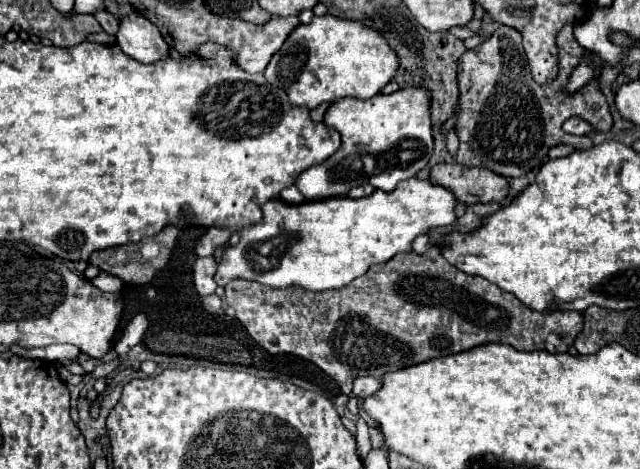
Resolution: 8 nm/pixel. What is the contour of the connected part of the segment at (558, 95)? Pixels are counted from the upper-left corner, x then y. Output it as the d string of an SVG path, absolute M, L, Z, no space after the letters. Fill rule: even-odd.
M568 25L560 35L562 71L556 77L556 87L540 87L530 75L522 39L512 27L500 27L478 47L464 51L458 63L460 111L454 131L460 139L460 149L456 163L464 167L486 167L502 177L520 177L520 171L526 173L534 169L536 161L544 163L548 149L554 145L564 143L576 149L590 149L590 137L574 137L562 131L562 123L572 115L586 119L598 131L608 131L612 127L612 115L600 89L600 75L590 79L580 91L564 91L574 67L578 67L580 59L586 55L584 47L576 45L572 27Z

